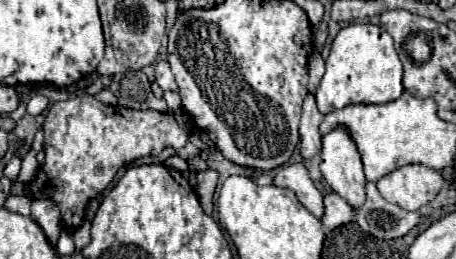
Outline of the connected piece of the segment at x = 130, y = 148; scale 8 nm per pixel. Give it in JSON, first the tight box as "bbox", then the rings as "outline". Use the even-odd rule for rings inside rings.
{"bbox":[28,92,188,234],"outline":[[[164,92],[168,112],[130,110],[122,106],[106,106],[90,94],[56,102],[44,122],[44,164],[30,180],[28,190],[34,200],[48,198],[60,208],[62,230],[74,234],[86,214],[92,198],[102,194],[114,180],[116,172],[128,162],[150,154],[160,154],[166,146],[174,150],[188,142],[188,134],[178,126],[174,110],[180,108],[178,92]]]}

